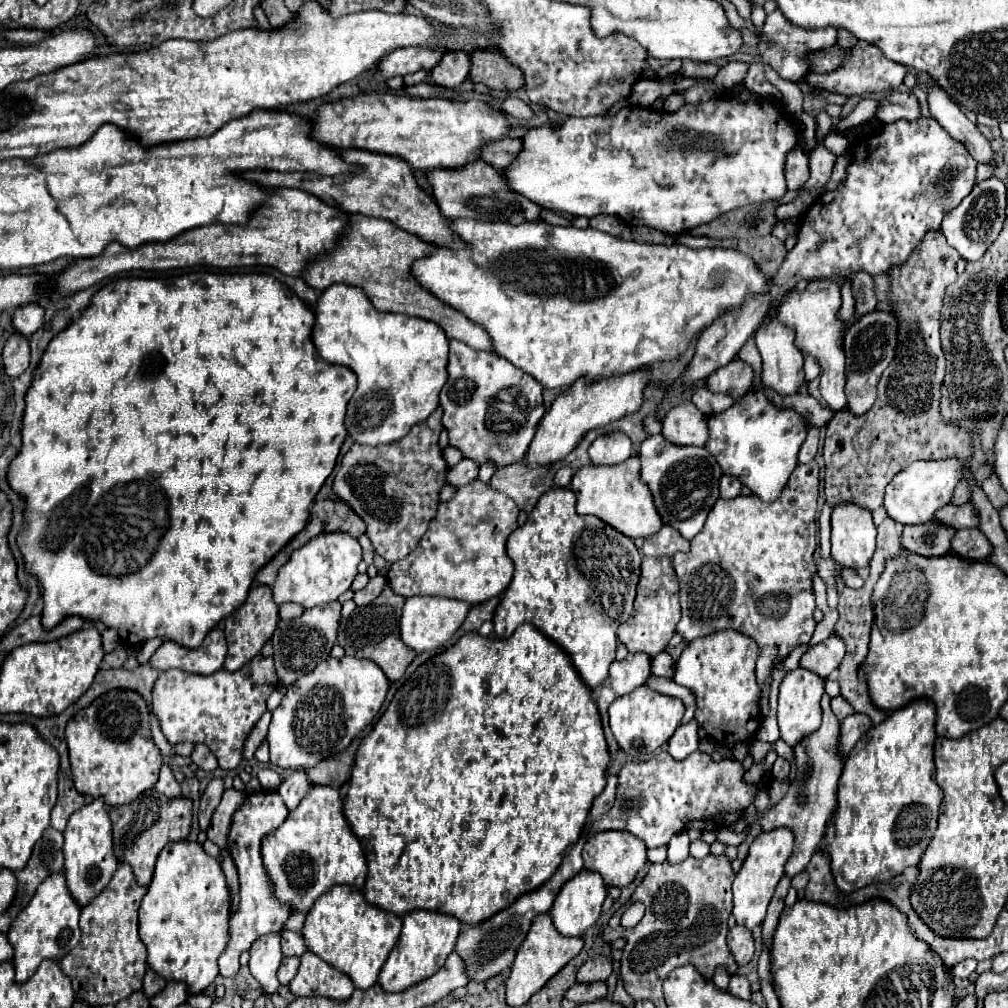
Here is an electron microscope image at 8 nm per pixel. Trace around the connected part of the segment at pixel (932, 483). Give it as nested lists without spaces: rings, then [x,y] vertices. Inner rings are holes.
[[[956,456],[944,460],[914,462],[902,472],[898,472],[886,486],[884,508],[888,516],[900,524],[924,524],[932,520],[934,512],[952,502],[954,488],[962,480],[962,474],[964,474],[964,464]]]

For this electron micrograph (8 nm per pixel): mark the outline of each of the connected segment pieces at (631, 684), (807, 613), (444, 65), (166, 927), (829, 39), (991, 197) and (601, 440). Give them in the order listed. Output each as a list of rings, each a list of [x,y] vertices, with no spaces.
[[[642,652],[628,654],[624,660],[612,662],[610,674],[608,674],[608,686],[616,692],[616,696],[634,692],[650,678],[650,664],[652,664],[652,658]]]
[[[816,462],[798,466],[784,492],[778,500],[766,504],[758,496],[736,496],[730,500],[720,498],[706,524],[694,540],[690,540],[692,550],[688,554],[678,552],[672,558],[672,566],[680,580],[680,600],[682,600],[682,620],[676,632],[684,636],[686,642],[712,634],[714,630],[734,628],[756,640],[760,656],[756,660],[756,678],[762,686],[768,678],[774,658],[786,658],[794,646],[808,644],[814,632],[814,594],[812,594],[812,574],[816,574],[814,550],[816,550],[816,502],[820,486],[820,468]]]
[[[446,52],[442,60],[430,70],[430,82],[442,88],[460,88],[470,76],[470,52]]]
[[[172,842],[158,854],[152,884],[140,906],[140,940],[148,948],[148,966],[166,980],[182,980],[190,994],[204,992],[218,976],[218,958],[230,940],[230,890],[218,858],[204,852],[198,842]]]
[[[776,10],[768,16],[768,20],[764,22],[764,28],[762,28],[762,38],[766,42],[770,42],[774,48],[758,48],[758,52],[762,56],[762,62],[770,64],[784,80],[800,82],[806,76],[806,72],[810,70],[808,56],[818,50],[826,50],[826,48],[834,46],[836,34],[838,32],[834,32],[834,28],[822,28],[822,32],[806,32],[804,28],[790,28],[790,24],[786,24],[784,16]]]
[[[992,176],[988,180],[978,182],[972,188],[970,196],[966,196],[966,200],[962,200],[962,204],[958,208],[954,208],[954,212],[950,212],[950,216],[946,216],[940,230],[946,236],[948,244],[954,250],[958,250],[964,260],[980,260],[986,254],[986,250],[990,248],[990,244],[1002,232],[1004,220],[1006,220],[1006,186],[1000,178]]]
[[[622,432],[600,434],[590,446],[592,464],[618,464],[632,456],[632,442]]]

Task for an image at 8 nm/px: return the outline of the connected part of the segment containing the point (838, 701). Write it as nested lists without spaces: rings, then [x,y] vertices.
[[[836,696],[836,698],[832,698],[832,710],[836,712],[836,716],[838,716],[840,720],[844,720],[848,714],[854,712],[852,704],[850,704],[844,696]]]

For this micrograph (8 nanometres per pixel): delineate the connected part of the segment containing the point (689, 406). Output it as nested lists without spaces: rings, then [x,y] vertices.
[[[684,402],[668,412],[662,434],[666,440],[682,446],[704,446],[708,442],[708,420],[696,404]]]

